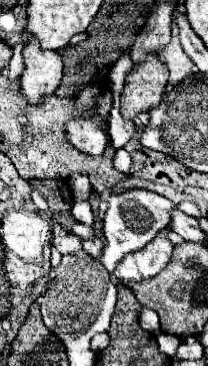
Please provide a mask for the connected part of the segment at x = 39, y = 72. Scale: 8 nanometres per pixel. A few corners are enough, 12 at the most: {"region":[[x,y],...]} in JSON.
{"region":[[35,39],[23,47],[21,93],[43,103],[61,85],[63,61]]}

